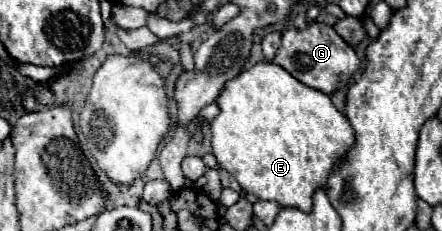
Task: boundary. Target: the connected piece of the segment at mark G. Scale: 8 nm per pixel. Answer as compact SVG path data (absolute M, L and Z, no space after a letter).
M312 22L302 30L288 28L282 34L282 46L278 48L272 62L282 66L286 72L290 72L302 84L316 88L324 94L332 94L338 88L344 88L346 82L350 80L350 76L360 66L356 52L334 32L332 26L320 24L320 22Z

